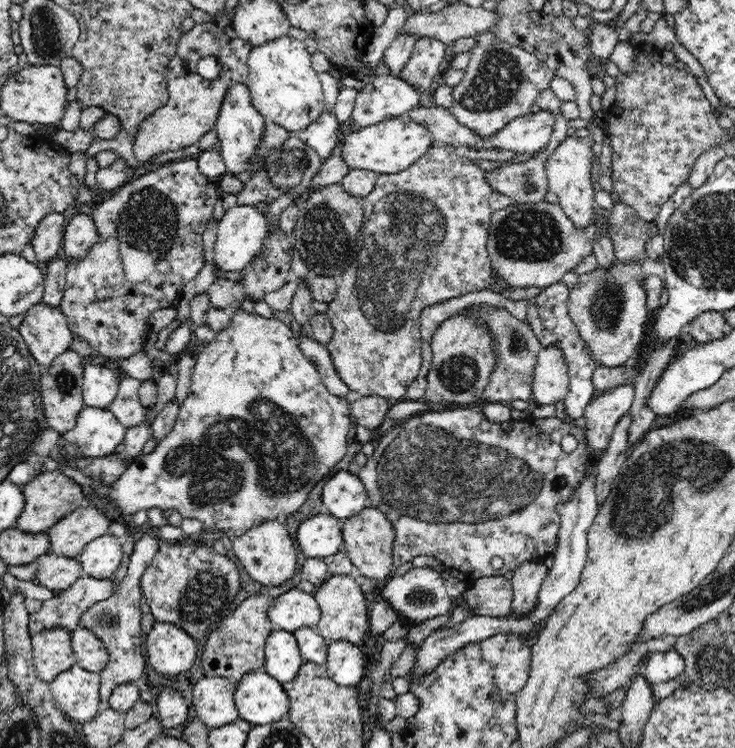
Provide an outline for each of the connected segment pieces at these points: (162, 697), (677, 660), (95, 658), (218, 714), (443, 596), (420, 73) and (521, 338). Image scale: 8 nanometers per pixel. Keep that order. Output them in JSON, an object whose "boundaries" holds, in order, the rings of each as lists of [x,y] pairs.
{"boundaries":[[[[164,689],[154,696],[154,708],[158,717],[162,719],[164,730],[178,728],[188,720],[188,704],[176,689]]],[[[673,649],[662,653],[652,653],[644,666],[642,676],[650,687],[655,684],[676,681],[685,673],[683,658]]],[[[78,627],[71,631],[72,648],[78,666],[90,672],[102,673],[109,659],[106,645],[94,631]]],[[[204,677],[192,685],[190,688],[197,718],[210,729],[240,720],[240,713],[234,702],[236,686],[237,682],[222,677]]],[[[428,564],[422,567],[413,567],[402,576],[392,575],[383,589],[382,596],[396,609],[400,616],[409,618],[414,625],[425,618],[447,614],[451,611],[452,597],[448,595],[444,582],[438,566]]],[[[418,37],[415,42],[412,57],[405,65],[404,72],[398,77],[408,81],[420,89],[428,88],[434,77],[438,77],[439,70],[445,67],[446,56],[451,46],[436,37]]],[[[476,305],[474,311],[476,311],[478,317],[482,317],[484,323],[490,325],[494,339],[496,339],[496,353],[498,353],[496,370],[494,370],[494,374],[492,374],[488,386],[486,386],[487,390],[483,397],[488,398],[491,403],[508,406],[516,400],[532,400],[532,380],[534,380],[534,370],[542,348],[540,338],[528,322],[516,319],[505,309],[497,309],[489,305]]]]}

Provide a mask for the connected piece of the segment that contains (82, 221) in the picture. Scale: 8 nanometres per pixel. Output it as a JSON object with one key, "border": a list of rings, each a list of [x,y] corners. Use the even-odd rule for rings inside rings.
{"border":[[[89,211],[79,212],[69,221],[64,230],[62,250],[67,255],[66,260],[75,261],[80,258],[95,242],[98,242],[98,229],[94,217]]]}

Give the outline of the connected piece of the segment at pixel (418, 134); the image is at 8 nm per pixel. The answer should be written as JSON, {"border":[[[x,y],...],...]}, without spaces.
{"border":[[[398,116],[362,127],[358,131],[345,129],[340,140],[339,155],[350,170],[366,169],[379,174],[394,174],[414,164],[431,146],[430,132],[423,126],[409,120],[404,121]]]}

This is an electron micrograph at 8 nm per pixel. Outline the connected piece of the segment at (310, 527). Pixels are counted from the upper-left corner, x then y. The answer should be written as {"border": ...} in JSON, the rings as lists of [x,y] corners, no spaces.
{"border":[[[323,511],[305,520],[298,530],[298,550],[307,557],[328,558],[343,549],[343,527],[340,519]]]}

